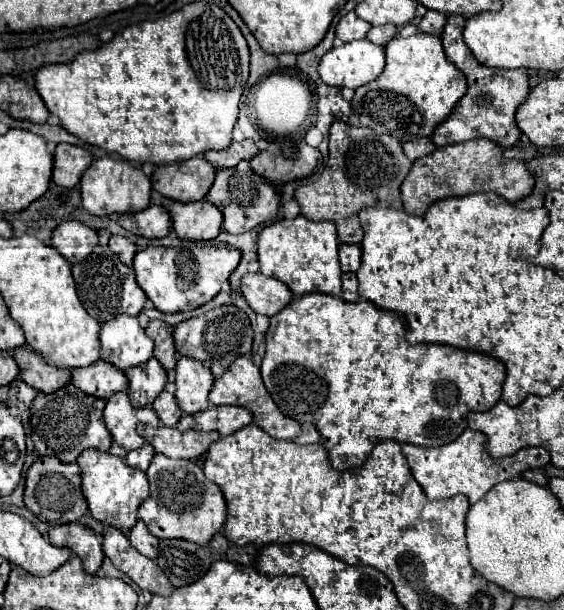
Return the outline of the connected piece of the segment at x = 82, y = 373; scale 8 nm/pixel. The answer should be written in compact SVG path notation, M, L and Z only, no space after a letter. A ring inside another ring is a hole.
M95 361L89 367L71 369L71 381L75 387L83 389L87 395L109 399L117 391L127 391L127 377L109 361Z

